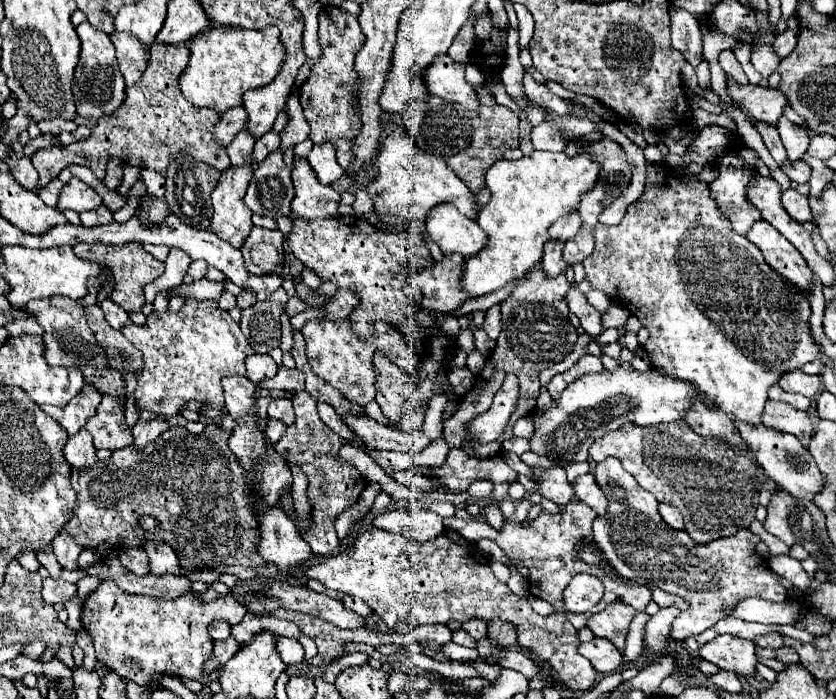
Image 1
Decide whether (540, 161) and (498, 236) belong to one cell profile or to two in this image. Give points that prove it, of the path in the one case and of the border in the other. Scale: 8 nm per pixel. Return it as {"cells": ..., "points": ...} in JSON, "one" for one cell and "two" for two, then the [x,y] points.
{"cells":"one","points":[[536,202]]}

